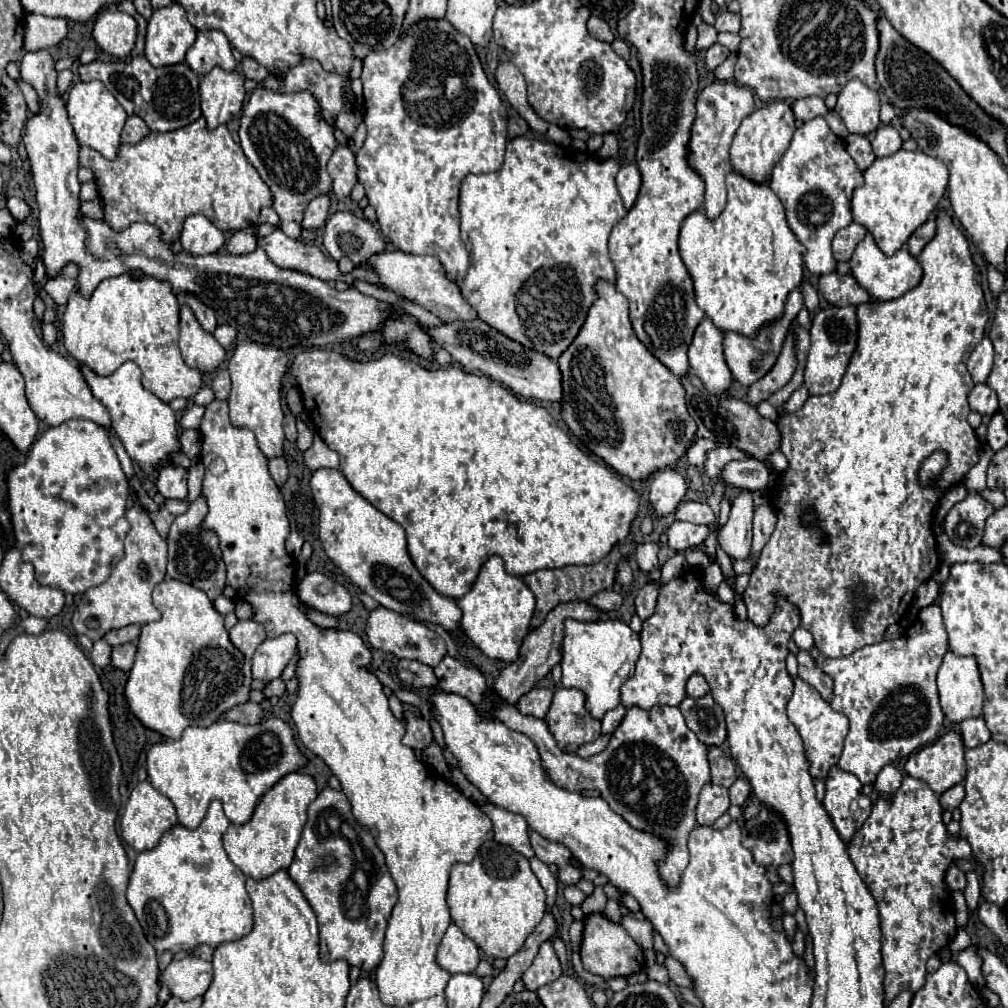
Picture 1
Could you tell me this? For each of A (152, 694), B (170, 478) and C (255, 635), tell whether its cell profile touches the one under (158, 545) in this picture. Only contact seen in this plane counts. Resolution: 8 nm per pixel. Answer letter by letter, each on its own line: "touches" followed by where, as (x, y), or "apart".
A: touches (154, 604)
B: apart
C: apart

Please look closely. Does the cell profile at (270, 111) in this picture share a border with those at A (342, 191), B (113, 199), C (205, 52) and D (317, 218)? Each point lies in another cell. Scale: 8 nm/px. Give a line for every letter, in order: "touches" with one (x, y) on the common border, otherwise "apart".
A: touches (327, 169)
B: touches (257, 172)
C: apart
D: touches (306, 208)

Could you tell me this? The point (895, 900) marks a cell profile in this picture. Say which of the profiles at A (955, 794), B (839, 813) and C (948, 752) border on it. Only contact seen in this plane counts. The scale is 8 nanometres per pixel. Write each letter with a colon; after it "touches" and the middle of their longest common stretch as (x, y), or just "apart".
A: touches (940, 804)
B: touches (863, 823)
C: touches (923, 781)

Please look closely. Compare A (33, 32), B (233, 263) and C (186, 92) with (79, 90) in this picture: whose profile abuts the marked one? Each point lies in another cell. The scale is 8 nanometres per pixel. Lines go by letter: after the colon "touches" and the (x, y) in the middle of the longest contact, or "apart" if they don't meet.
A: apart
B: touches (70, 121)
C: touches (110, 92)

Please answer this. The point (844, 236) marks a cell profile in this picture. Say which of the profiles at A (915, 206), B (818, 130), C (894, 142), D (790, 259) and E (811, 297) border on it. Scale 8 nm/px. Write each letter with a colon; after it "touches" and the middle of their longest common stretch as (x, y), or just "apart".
A: touches (861, 225)
B: touches (832, 240)
C: apart
D: apart
E: apart

